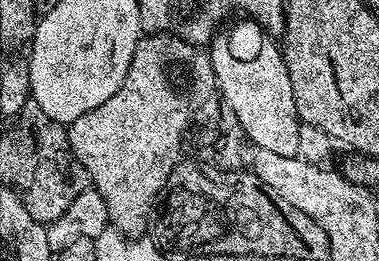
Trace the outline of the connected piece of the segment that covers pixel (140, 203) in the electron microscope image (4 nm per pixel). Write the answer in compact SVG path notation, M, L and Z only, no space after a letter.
M173 32L146 34L138 39L128 76L124 76L124 84L116 88L116 96L108 96L100 108L92 108L92 112L84 112L84 116L69 123L66 139L70 141L74 161L86 169L90 186L104 198L113 229L119 230L127 238L140 238L147 233L158 196L183 157L182 133L194 118L194 106L190 102L215 97L215 94L214 69L209 57L199 47L177 38Z

